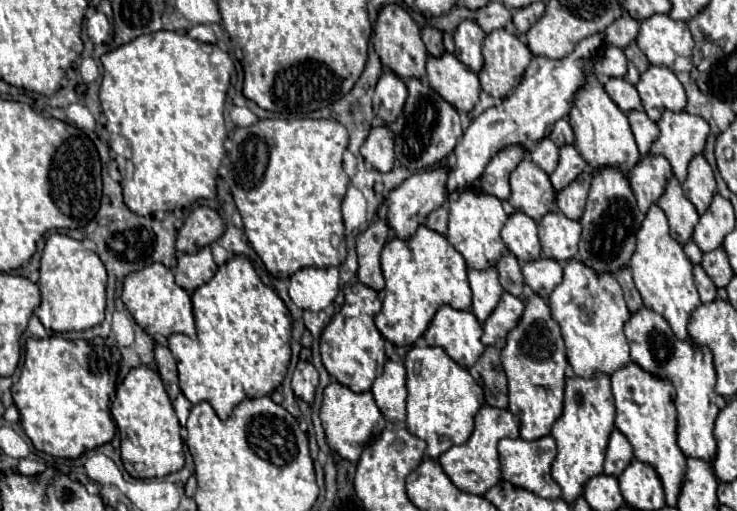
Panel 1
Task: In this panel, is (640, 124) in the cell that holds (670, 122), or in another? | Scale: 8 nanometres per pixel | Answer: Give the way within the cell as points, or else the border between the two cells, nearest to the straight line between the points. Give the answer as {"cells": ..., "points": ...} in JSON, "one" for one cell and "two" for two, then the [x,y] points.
{"cells":"two","points":[[650,151],[652,143],[657,139],[657,136],[659,135],[659,127],[657,126],[656,121]]}

